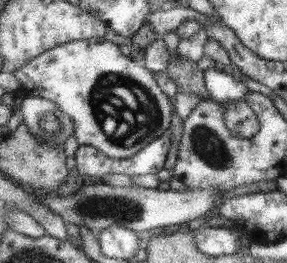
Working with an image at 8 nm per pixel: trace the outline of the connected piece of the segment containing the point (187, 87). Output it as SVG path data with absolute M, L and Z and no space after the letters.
M180 56L179 62L168 62L165 73L175 83L177 92L198 94L200 100L209 99L203 82L203 71L191 60Z

